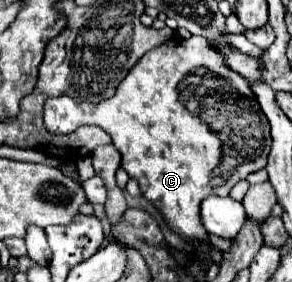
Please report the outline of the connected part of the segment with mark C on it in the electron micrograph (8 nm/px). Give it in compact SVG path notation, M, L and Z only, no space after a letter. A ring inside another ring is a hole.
M192 36L192 38L188 38L188 40L184 40L184 38L170 38L170 40L164 42L162 46L154 48L154 52L146 52L146 56L142 56L142 60L138 60L138 64L136 64L136 66L128 72L128 76L122 80L122 84L118 86L116 94L114 94L112 98L108 98L108 100L102 100L102 102L98 102L98 104L90 104L90 102L78 104L78 102L74 102L70 96L60 96L60 98L50 98L50 100L46 100L46 104L44 104L44 124L46 124L46 128L48 128L52 134L70 134L70 132L74 132L76 128L80 128L80 126L84 126L84 124L94 124L94 126L100 126L102 130L106 130L106 132L112 136L112 144L114 144L114 146L118 148L118 152L122 154L122 168L128 172L130 178L134 178L134 180L140 184L142 196L162 214L166 226L168 226L172 232L176 232L178 236L182 236L184 240L194 238L194 240L198 240L200 244L206 244L206 242L208 242L208 232L206 232L206 228L204 228L204 224L202 224L202 220L200 220L200 204L202 204L202 200L204 200L206 196L210 196L210 194L228 196L230 188L232 188L238 180L246 178L250 172L256 172L256 170L260 170L260 168L266 168L266 160L268 160L268 152L270 152L270 144L272 144L272 138L270 138L270 124L268 124L264 112L260 110L258 100L256 100L256 96L254 96L254 92L252 92L248 80L246 80L244 76L238 76L238 72L226 68L224 56L222 56L218 50L210 48L208 42L206 42L206 38L202 38L202 36ZM184 104L200 104L200 114L190 112Z

